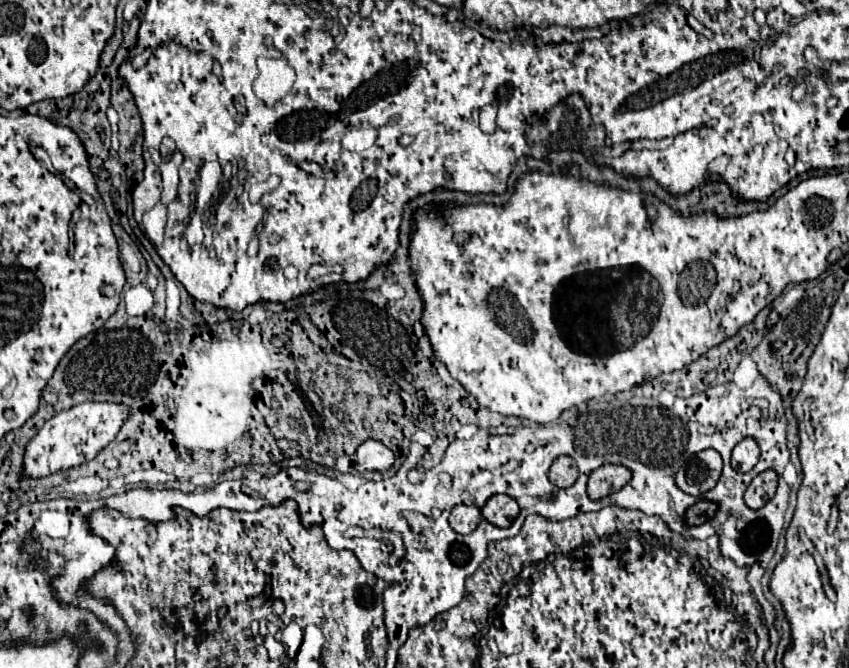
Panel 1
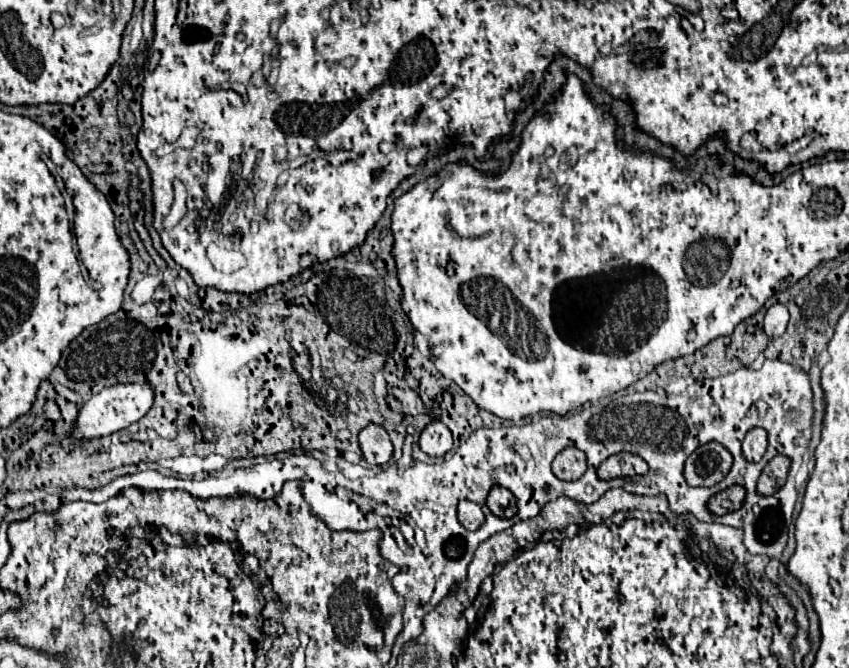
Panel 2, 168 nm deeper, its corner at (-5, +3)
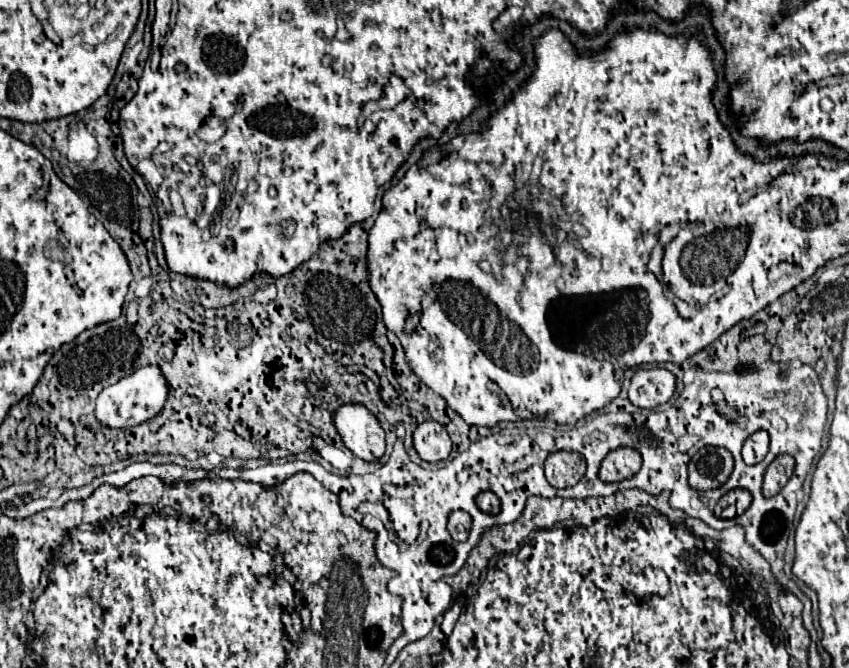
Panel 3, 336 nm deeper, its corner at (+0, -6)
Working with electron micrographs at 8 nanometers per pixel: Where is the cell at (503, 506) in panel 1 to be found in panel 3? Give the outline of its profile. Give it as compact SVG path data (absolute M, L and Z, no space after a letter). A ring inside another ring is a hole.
M490 490L480 492L480 494L476 496L476 504L478 504L478 508L480 508L482 512L488 512L488 514L498 514L498 512L500 512L500 500L498 500L498 496L496 496L494 492L490 492Z

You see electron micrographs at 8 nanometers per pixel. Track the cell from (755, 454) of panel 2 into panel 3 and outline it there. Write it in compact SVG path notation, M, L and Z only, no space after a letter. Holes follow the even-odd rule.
M758 430L754 432L746 442L744 442L744 448L742 448L742 458L746 464L758 464L764 460L766 452L768 452L768 444L770 444L770 438L768 438L768 432L764 430Z

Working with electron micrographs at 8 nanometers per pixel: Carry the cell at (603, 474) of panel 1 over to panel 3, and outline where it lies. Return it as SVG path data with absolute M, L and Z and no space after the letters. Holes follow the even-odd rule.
M616 448L606 454L600 464L602 482L622 482L632 478L642 466L642 456L634 448Z

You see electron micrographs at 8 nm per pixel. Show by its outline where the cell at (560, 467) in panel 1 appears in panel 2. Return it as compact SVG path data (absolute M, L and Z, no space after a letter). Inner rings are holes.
M577 447L563 449L553 461L553 473L561 481L577 481L579 477L583 477L585 469L587 469L585 453L579 451Z

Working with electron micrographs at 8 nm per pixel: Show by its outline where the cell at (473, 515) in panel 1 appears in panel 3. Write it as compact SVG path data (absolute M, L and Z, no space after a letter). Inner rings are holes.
M454 510L448 516L448 532L452 534L452 538L456 542L464 542L468 538L468 530L470 530L472 518L468 512L464 510Z

